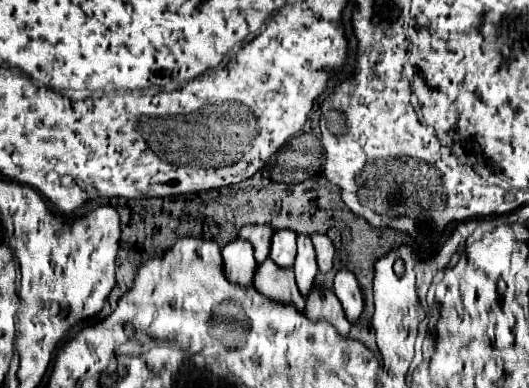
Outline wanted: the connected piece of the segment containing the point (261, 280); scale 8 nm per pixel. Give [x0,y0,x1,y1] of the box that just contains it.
[252,260,304,310]

